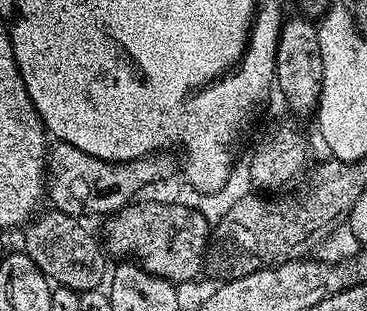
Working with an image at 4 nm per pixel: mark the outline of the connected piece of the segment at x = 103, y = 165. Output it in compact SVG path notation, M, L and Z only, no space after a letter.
M56 140L48 149L46 161L46 196L51 207L66 215L77 218L84 216L111 217L133 203L138 192L162 179L177 175L175 165L169 158L151 160L128 160L125 164L115 164L112 160L94 158L78 146Z

